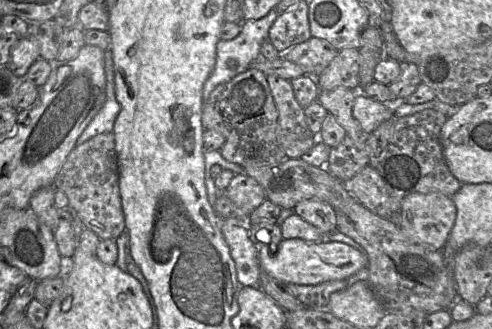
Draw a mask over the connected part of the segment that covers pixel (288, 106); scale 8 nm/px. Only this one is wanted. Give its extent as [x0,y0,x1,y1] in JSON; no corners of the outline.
[266,75,318,159]

